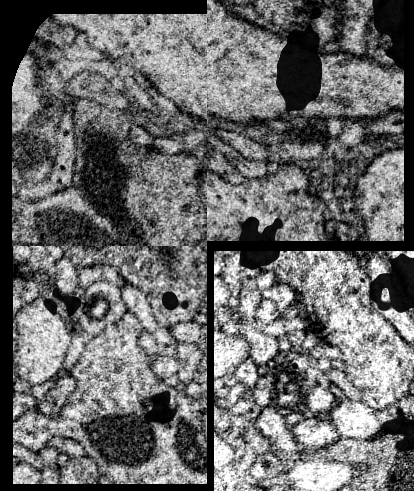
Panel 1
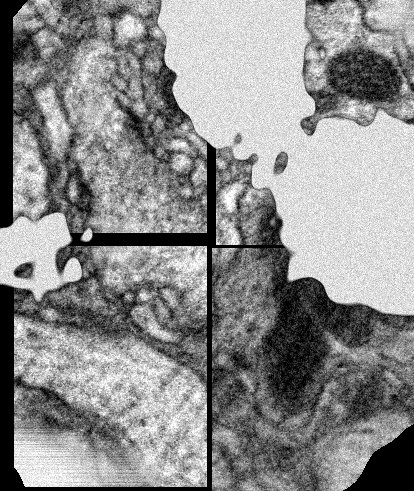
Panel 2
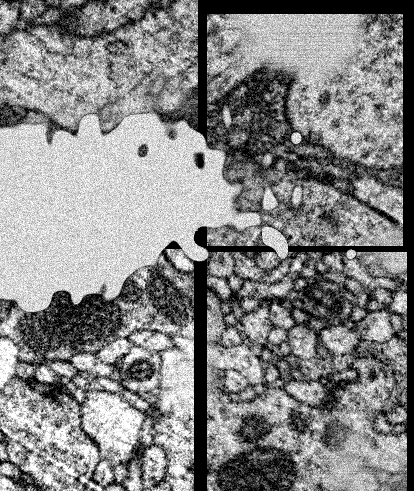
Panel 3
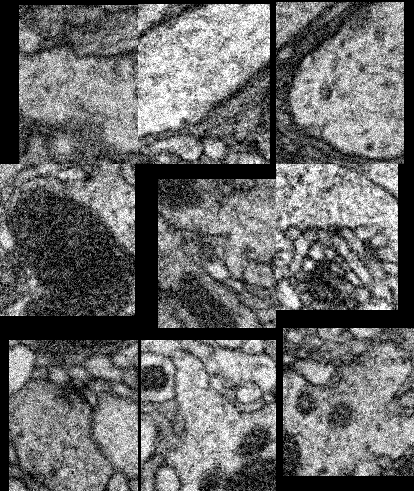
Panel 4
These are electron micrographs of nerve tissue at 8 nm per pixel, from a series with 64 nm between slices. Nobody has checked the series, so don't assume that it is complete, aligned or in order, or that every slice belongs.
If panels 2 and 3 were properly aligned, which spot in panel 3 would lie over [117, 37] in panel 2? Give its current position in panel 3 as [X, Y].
[401, 284]

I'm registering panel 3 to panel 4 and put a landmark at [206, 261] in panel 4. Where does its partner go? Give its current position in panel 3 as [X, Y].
[169, 253]

